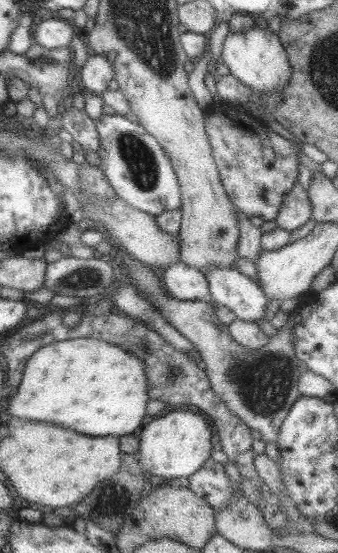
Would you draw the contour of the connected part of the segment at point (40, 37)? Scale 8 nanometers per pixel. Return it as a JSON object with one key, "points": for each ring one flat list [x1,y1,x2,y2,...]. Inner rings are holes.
{"points":[[54,16,52,19,44,19,38,23,33,31,33,41,47,49,70,47,72,38,76,36,74,27,70,21]]}

